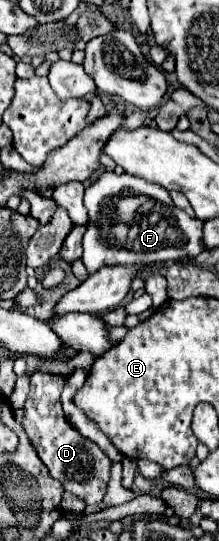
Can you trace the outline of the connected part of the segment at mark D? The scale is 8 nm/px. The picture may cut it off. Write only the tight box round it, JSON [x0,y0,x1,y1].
[22,371,112,505]

